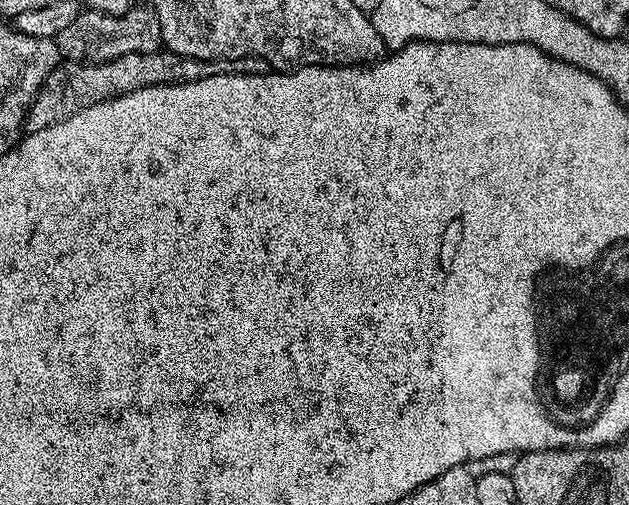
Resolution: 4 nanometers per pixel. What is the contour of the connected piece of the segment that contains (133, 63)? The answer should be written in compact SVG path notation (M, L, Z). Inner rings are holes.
M166 51L121 55L112 61L94 63L64 60L47 76L45 83L39 88L38 95L27 109L25 123L33 123L41 127L45 127L45 123L52 125L93 103L111 101L129 91L137 91L141 87L193 83L197 79L209 79L209 75L225 75L226 73L261 75L268 72L268 69L267 61L260 57L242 57L232 61L198 61L192 57Z

